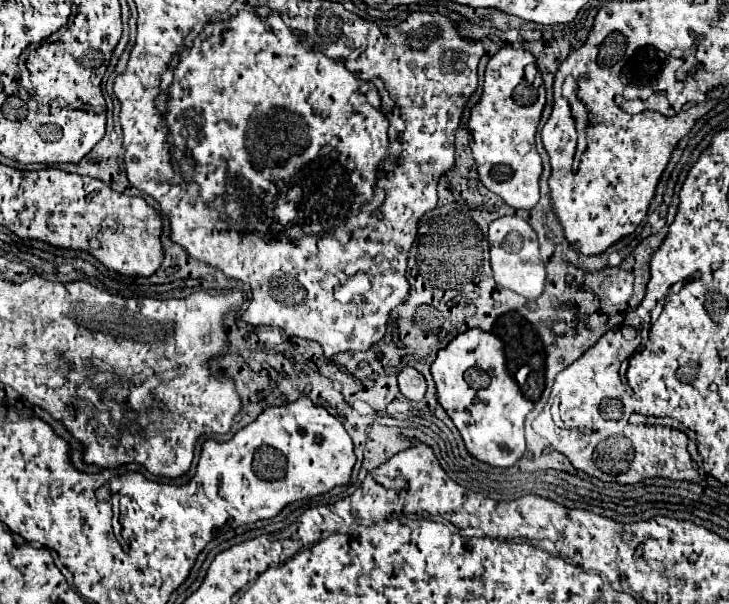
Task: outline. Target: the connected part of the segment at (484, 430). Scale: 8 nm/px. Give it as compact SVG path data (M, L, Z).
M481 329L457 335L445 349L439 349L431 365L437 385L437 401L459 429L471 457L491 467L511 467L525 453L525 415L533 403L523 397L517 381L505 367L505 351L499 337Z

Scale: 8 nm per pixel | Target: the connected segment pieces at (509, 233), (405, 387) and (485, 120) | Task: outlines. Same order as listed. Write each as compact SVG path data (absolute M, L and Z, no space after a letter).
M517 215L499 217L489 225L489 245L493 279L505 289L511 289L527 299L537 299L543 293L547 271L539 257L539 243L531 225Z
M405 367L399 375L397 375L397 381L399 381L399 391L411 399L411 401L421 401L425 391L427 391L427 385L425 385L425 379L423 375L419 375L413 367Z
M499 49L485 69L481 99L471 107L469 139L481 183L503 197L513 209L531 209L539 201L541 157L535 148L535 131L545 107L545 89L541 75L529 83L525 67L535 65L535 57L525 49Z

